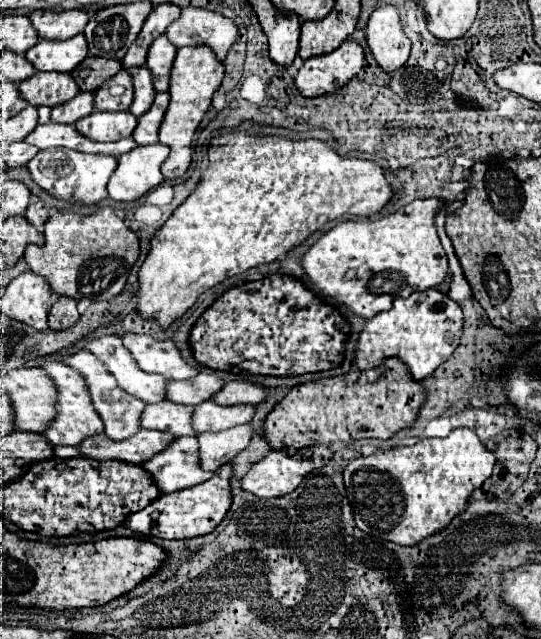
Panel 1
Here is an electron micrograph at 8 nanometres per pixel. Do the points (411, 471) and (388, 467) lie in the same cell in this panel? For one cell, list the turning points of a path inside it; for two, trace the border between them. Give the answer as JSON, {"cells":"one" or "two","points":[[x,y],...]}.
{"cells":"one","points":[[400,463]]}

